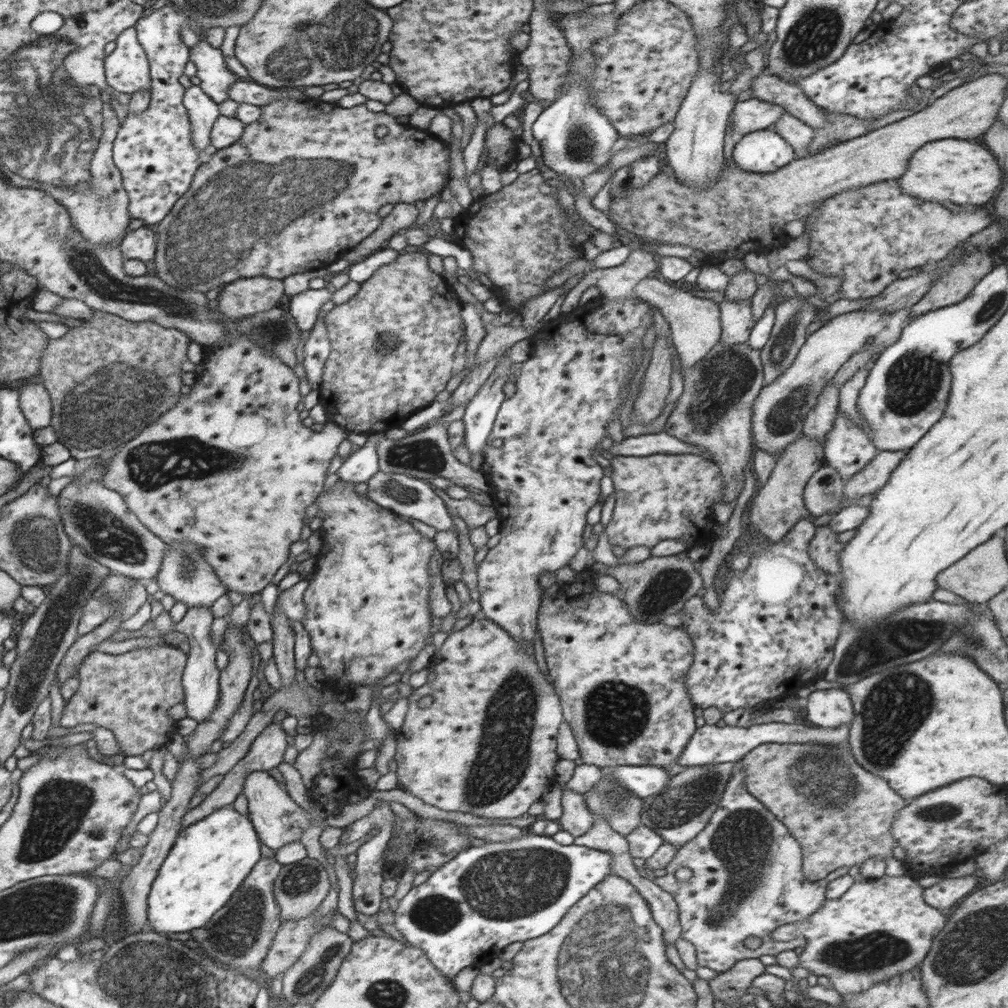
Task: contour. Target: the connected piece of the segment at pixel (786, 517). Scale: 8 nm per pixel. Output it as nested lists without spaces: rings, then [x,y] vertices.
[[[801,434],[788,444],[776,459],[775,468],[770,473],[758,494],[752,498],[749,508],[750,524],[767,536],[772,542],[782,540],[782,537],[800,520],[811,518],[809,510],[803,501],[803,492],[808,486],[809,478],[828,466],[824,457],[824,442],[813,440],[809,435]]]

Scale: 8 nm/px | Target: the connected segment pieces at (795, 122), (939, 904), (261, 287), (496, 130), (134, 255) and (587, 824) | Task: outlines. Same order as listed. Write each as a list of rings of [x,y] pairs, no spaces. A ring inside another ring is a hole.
[[[784,113],[780,118],[777,118],[774,129],[782,138],[786,139],[786,142],[792,145],[798,159],[809,154],[809,144],[814,138],[815,129],[808,123],[790,113]]]
[[[972,875],[958,878],[946,877],[937,884],[923,889],[923,897],[930,906],[947,910],[950,906],[956,907],[956,902],[960,902],[962,898],[967,897],[981,882],[982,880],[978,880]]]
[[[251,276],[250,278],[239,278],[230,284],[224,285],[217,296],[217,310],[222,315],[232,319],[248,319],[258,312],[264,312],[271,308],[280,306],[280,298],[284,296],[283,279],[268,278],[266,276]]]
[[[496,122],[485,134],[485,143],[483,148],[488,150],[486,164],[500,170],[508,166],[517,158],[517,145],[521,140],[503,123]]]
[[[146,227],[129,231],[122,239],[119,247],[127,260],[140,260],[144,263],[155,258],[157,234]]]
[[[561,789],[562,816],[560,825],[563,830],[569,832],[572,836],[583,835],[592,825],[594,814],[586,806],[585,796],[570,791],[570,789]]]

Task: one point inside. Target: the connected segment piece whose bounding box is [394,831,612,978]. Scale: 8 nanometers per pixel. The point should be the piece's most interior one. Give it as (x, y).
(487, 897)

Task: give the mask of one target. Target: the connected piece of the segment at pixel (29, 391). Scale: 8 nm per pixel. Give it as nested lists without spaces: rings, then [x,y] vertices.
[[[27,383],[19,390],[21,411],[33,429],[51,425],[53,406],[51,396],[42,383]]]

